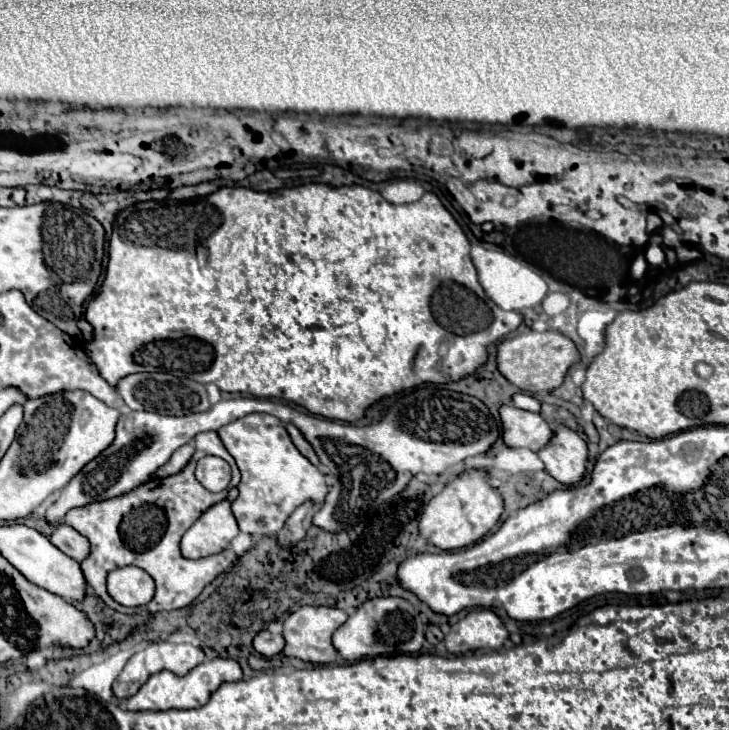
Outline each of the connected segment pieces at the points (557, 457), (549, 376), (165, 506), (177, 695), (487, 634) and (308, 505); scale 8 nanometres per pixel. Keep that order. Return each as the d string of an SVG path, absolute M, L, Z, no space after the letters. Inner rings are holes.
M566 425L552 429L552 439L538 451L546 471L564 485L576 485L584 477L588 449L586 443Z
M526 331L516 337L504 339L496 349L496 363L498 371L518 389L524 389L528 393L536 391L552 391L562 385L566 371L570 365L574 365L580 359L574 343L558 333L558 331Z
M216 431L200 433L196 437L196 453L190 459L190 463L176 475L170 475L166 479L152 479L130 493L90 503L84 507L70 509L64 517L64 523L74 527L80 535L84 535L90 541L90 555L80 563L80 569L84 573L86 585L112 609L120 613L158 613L158 611L172 611L172 609L182 609L192 605L192 601L202 593L202 589L218 577L222 571L230 567L238 557L234 553L222 553L222 561L188 561L180 557L180 539L182 533L188 531L188 527L214 503L226 499L228 491L222 493L212 493L204 489L198 479L194 477L194 467L198 459L206 455L216 455L222 457L224 461L230 463L232 467L232 481L230 487L236 487L240 481L240 471L232 459L232 455L226 451L222 445L220 437ZM126 565L136 565L144 569L156 583L156 593L154 599L144 605L144 607L122 607L116 603L108 591L106 591L106 577L112 569L120 569Z
M206 659L198 667L190 669L186 675L174 675L170 671L154 673L146 685L126 701L130 711L166 711L166 709L196 709L208 703L210 695L228 681L240 681L242 679L242 667L234 659Z
M492 609L470 611L464 619L450 627L444 645L450 653L462 655L466 651L498 651L508 639L508 631Z
M306 501L302 503L286 521L286 525L278 531L278 543L280 545L292 545L298 543L306 531L312 525L312 517L314 517L314 503Z

